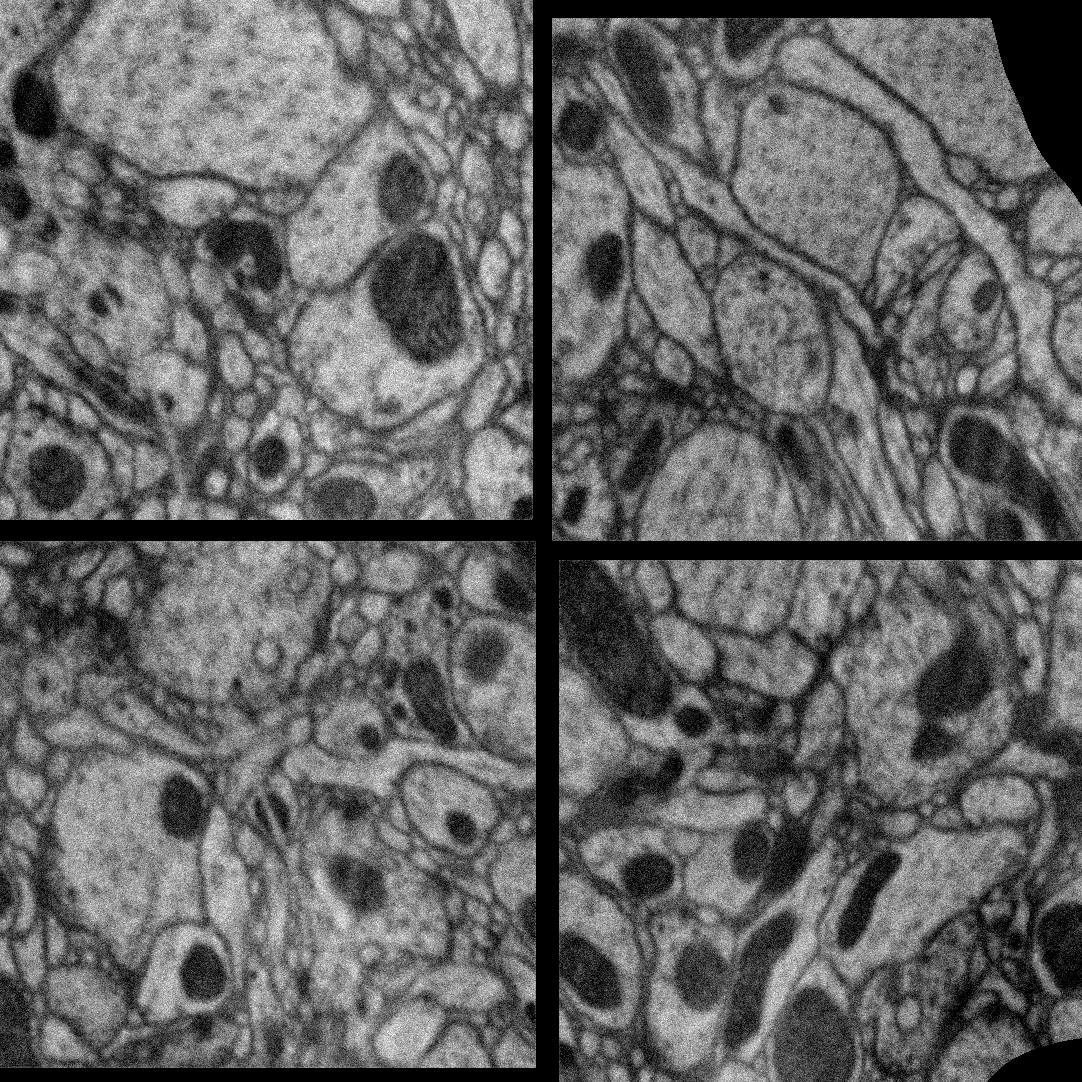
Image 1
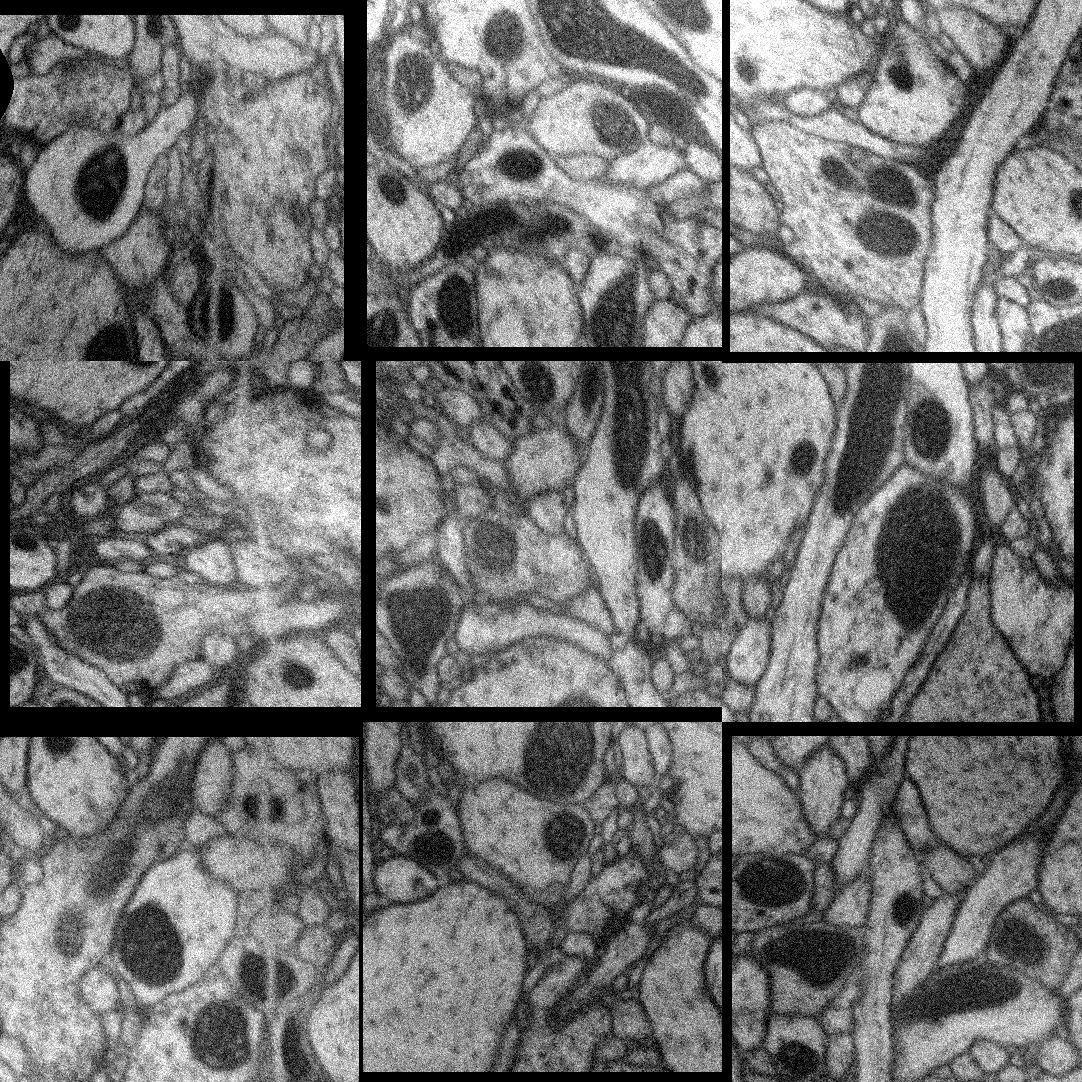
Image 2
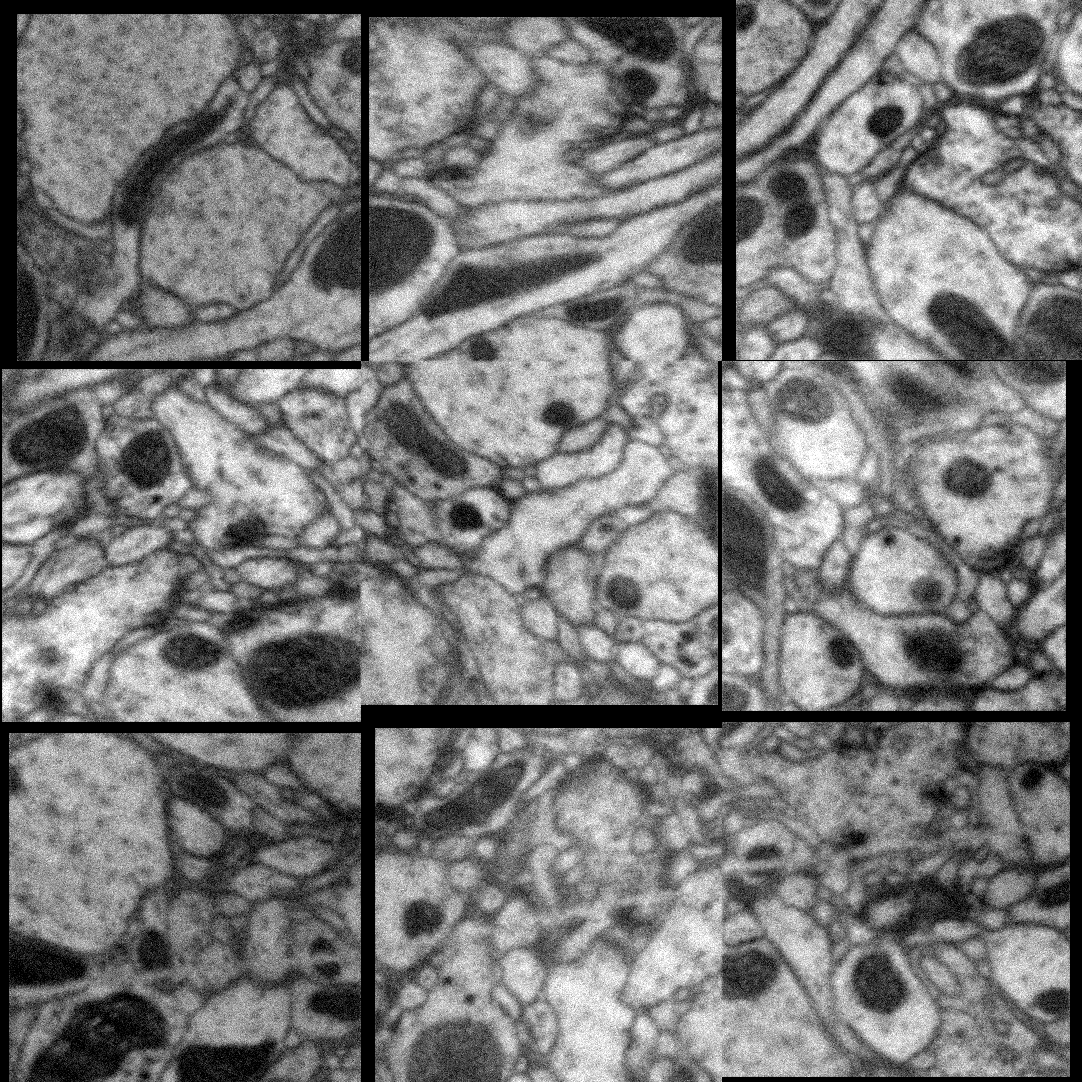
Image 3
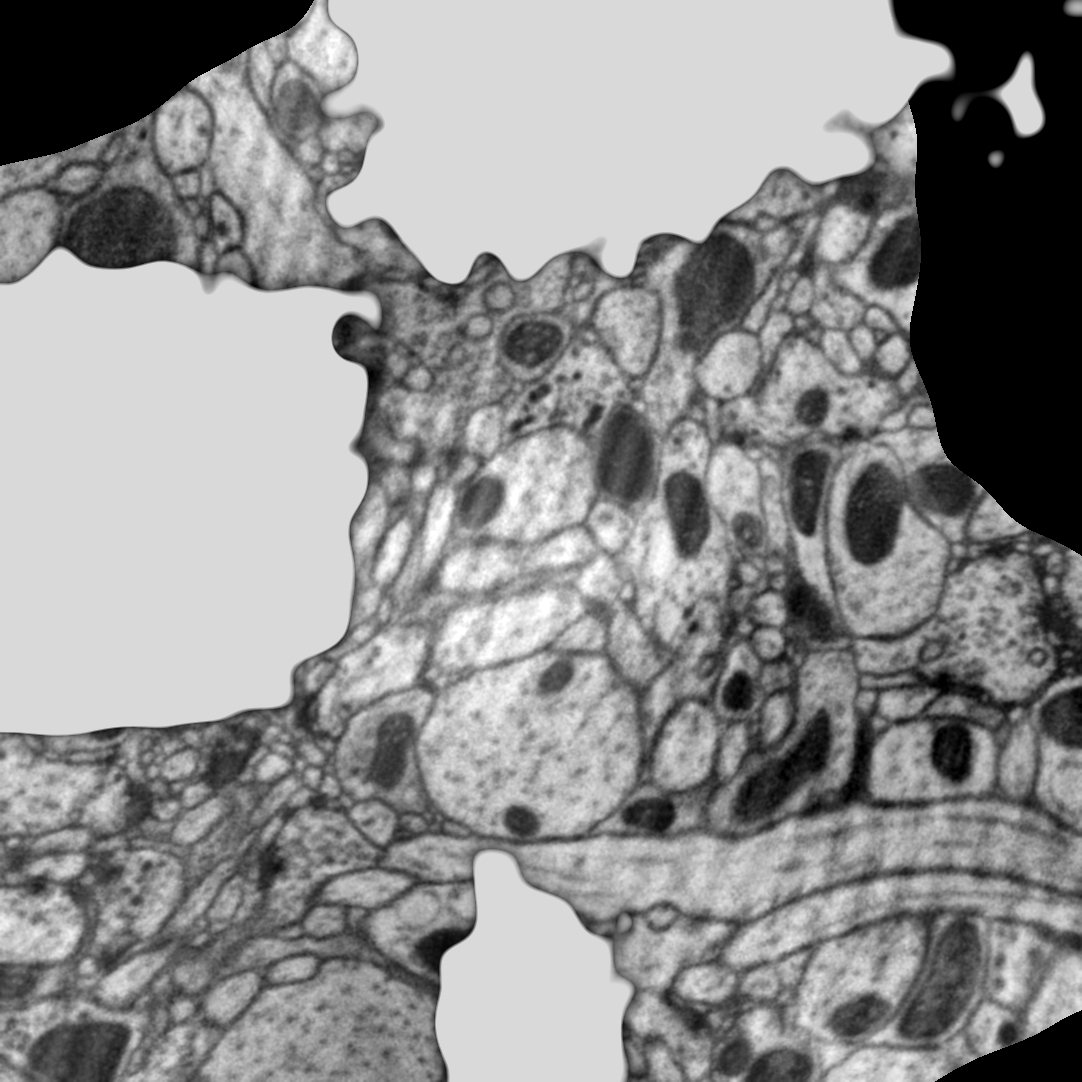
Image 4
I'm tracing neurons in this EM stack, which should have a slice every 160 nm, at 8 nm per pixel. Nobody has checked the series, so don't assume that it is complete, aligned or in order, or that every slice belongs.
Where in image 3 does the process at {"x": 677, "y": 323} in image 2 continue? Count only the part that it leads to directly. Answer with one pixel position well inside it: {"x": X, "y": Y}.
{"x": 563, "y": 467}

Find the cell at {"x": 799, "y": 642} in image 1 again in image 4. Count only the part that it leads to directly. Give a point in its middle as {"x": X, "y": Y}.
{"x": 684, "y": 755}

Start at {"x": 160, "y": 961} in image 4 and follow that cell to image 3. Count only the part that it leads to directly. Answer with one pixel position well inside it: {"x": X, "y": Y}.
{"x": 253, "y": 491}

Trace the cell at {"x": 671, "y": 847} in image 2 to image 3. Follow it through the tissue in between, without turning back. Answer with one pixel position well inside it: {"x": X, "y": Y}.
{"x": 129, "y": 544}

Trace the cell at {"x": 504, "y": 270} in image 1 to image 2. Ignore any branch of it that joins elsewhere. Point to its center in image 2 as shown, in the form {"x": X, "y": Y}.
{"x": 639, "y": 769}

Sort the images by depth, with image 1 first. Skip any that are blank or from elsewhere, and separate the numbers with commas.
1, 2, 3, 4

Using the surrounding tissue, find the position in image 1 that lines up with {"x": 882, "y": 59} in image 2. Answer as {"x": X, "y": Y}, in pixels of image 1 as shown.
{"x": 998, "y": 856}

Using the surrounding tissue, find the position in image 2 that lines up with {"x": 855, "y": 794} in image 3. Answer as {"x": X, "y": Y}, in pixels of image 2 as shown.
{"x": 267, "y": 208}

